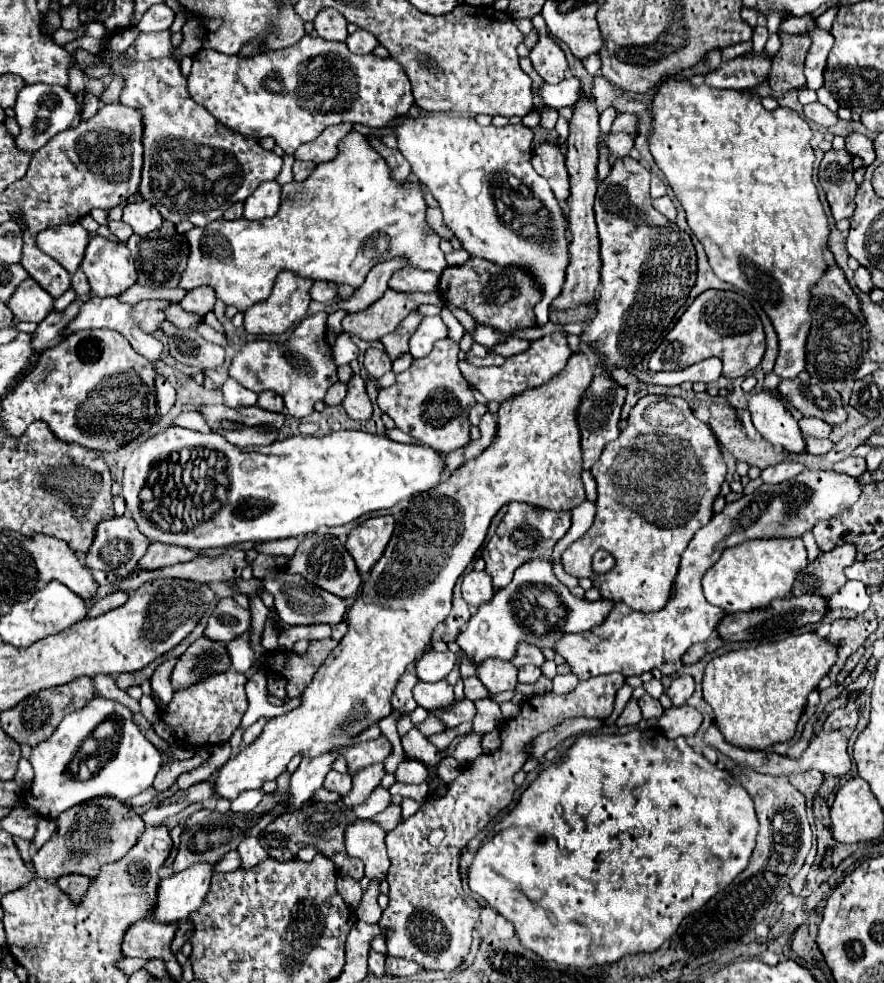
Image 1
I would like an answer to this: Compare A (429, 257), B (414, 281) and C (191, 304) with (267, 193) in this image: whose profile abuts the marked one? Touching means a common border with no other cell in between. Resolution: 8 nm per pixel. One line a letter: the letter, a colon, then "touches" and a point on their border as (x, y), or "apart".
A: touches (270, 216)
B: apart
C: apart

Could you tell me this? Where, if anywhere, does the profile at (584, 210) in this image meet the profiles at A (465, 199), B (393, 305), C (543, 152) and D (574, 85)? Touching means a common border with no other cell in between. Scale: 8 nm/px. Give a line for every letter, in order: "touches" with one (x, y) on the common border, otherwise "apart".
A: touches (568, 261)
B: apart
C: touches (568, 177)
D: touches (578, 98)

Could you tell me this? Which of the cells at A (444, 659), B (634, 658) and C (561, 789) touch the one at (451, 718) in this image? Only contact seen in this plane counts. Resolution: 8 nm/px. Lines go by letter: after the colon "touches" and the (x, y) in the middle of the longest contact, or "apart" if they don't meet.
A: apart
B: apart
C: apart

